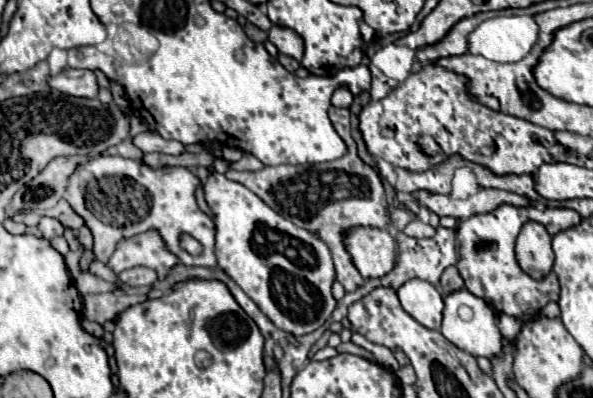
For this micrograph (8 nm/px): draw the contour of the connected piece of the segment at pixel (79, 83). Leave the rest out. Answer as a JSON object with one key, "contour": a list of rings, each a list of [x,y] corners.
{"contour":[[[65,68],[57,76],[49,78],[49,86],[57,92],[79,98],[95,98],[99,90],[95,74],[91,70],[73,70],[73,68]]]}

